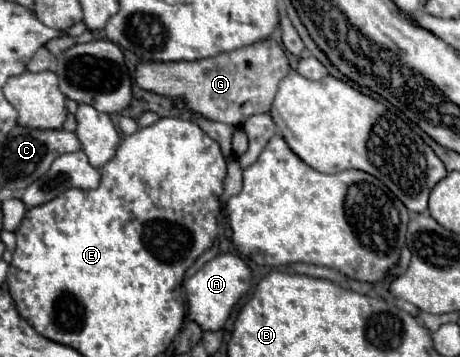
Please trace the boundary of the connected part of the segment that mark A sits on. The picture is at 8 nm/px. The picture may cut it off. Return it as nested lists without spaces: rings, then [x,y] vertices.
[[[234,253],[216,255],[184,283],[188,319],[198,323],[202,331],[220,331],[224,327],[232,307],[248,291],[250,283],[252,283],[252,271],[238,255],[234,255]]]

